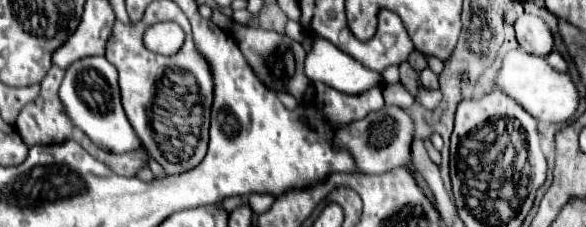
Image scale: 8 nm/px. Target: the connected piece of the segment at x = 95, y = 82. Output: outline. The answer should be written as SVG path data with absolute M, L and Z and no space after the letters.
M89 56L73 62L67 68L59 96L69 118L91 138L95 146L115 154L125 154L129 150L143 148L123 112L117 84L117 70L105 56Z

